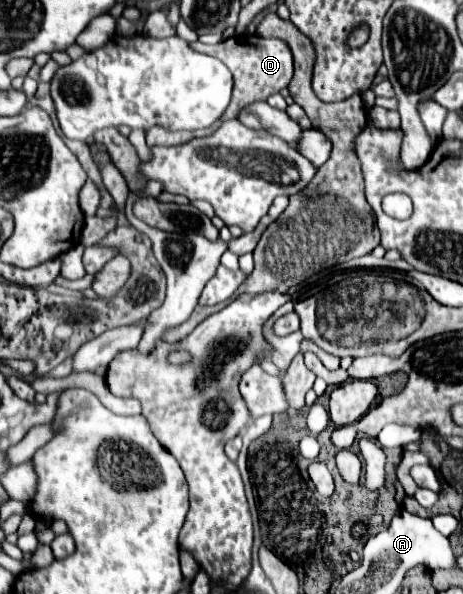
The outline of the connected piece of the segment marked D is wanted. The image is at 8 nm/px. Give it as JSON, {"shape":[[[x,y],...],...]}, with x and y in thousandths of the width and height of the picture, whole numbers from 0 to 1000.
{"shape":[[[508,59],[499,66],[486,66],[486,69],[469,72],[469,76],[438,76],[434,69],[421,69],[421,72],[408,72],[408,79],[430,86],[430,89],[447,89],[447,93],[460,93],[460,96],[477,99],[490,109],[490,116],[503,123],[503,136],[508,136],[503,163],[499,163],[495,180],[477,194],[477,200],[464,204],[473,210],[490,200],[512,197],[512,190],[529,177],[538,177],[546,170],[572,170],[581,160],[603,157],[629,136],[633,96],[629,96],[620,76],[603,66],[568,66],[568,62],[555,62],[555,59]]]}

